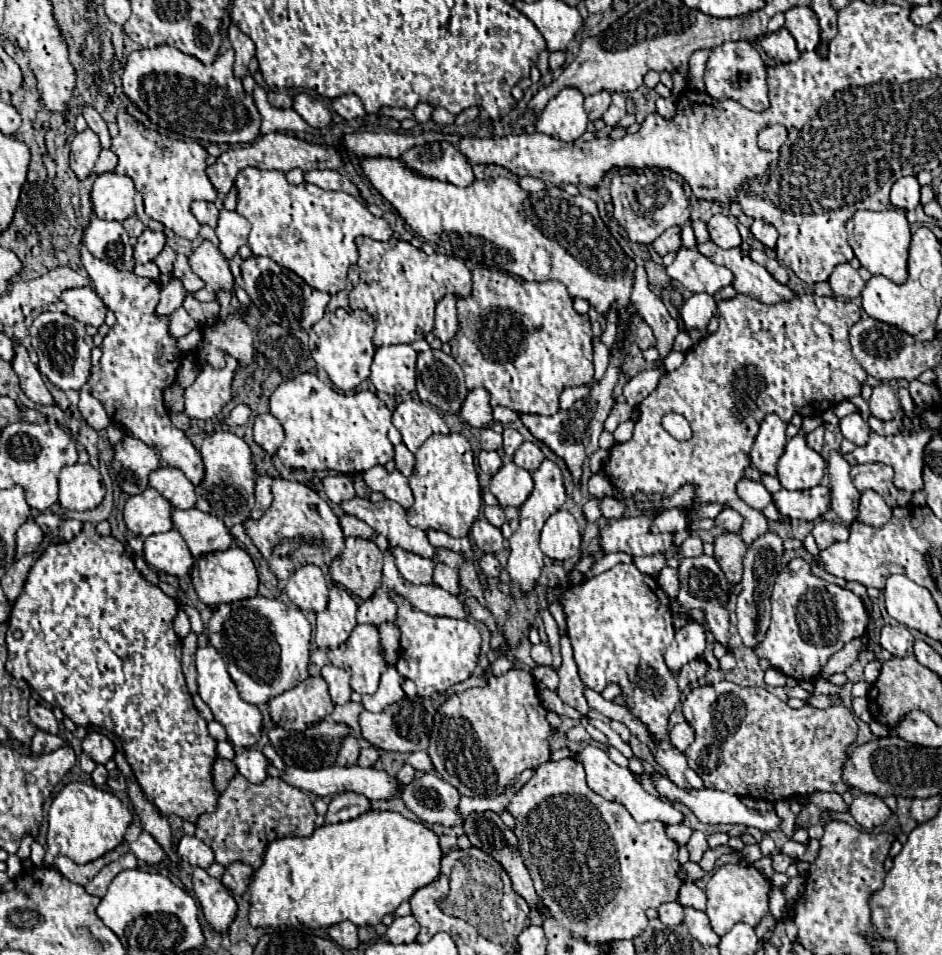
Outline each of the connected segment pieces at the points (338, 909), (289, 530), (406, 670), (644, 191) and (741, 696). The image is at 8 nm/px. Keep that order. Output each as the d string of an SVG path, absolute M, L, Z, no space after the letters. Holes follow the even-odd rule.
M371 809L361 817L323 825L309 837L281 837L269 843L263 865L255 871L249 885L251 911L249 923L253 927L279 927L279 925L305 925L305 927L331 927L341 921L355 925L377 925L389 913L393 913L403 901L435 881L441 871L441 847L439 837L425 823L409 821L395 811Z
M277 477L273 479L271 491L273 491L271 507L259 519L245 521L245 533L251 537L253 545L261 551L263 559L269 565L269 571L283 583L295 569L307 563L313 563L321 569L329 569L331 561L341 557L345 549L345 535L339 525L339 517L331 511L325 499L321 499L313 489L309 489L303 483ZM291 541L297 545L295 549L291 549L289 545Z
M395 595L393 599L399 605L399 615L395 623L401 629L401 651L395 665L399 675L411 679L417 685L417 693L423 697L445 691L455 683L467 681L477 667L481 645L479 629L467 619L433 617L421 611L413 611L411 605L399 595Z
M615 171L611 179L611 197L615 207L615 219L625 229L627 239L635 243L651 245L665 229L673 225L685 225L689 221L689 203L683 187L667 175Z
M719 681L715 685L703 685L703 687L695 687L687 699L683 701L683 713L685 713L685 719L687 723L695 729L695 741L689 745L689 753L685 751L687 755L687 761L689 761L689 767L705 781L705 787L709 789L719 789L719 791L725 791L725 793L731 793L731 795L737 795L737 797L751 797L751 799L763 799L763 801L769 801L769 803L777 803L777 801L785 801L789 797L803 797L803 795L811 795L815 791L835 791L835 793L845 793L849 791L849 785L843 783L841 775L843 775L843 763L847 761L847 747L855 741L857 737L857 723L853 719L853 713L843 707L843 705L831 705L829 709L817 709L813 705L803 705L801 709L791 709L787 703L783 703L781 699L777 699L773 693L769 693L767 689L753 689L753 687L741 687L741 685L735 685L731 681ZM709 755L717 755L717 767L709 767Z

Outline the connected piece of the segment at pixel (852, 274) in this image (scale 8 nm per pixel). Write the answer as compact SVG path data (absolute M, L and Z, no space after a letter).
M843 263L843 265L837 265L835 271L831 273L829 285L831 285L835 295L855 299L855 297L861 295L865 281L859 277L857 269L853 269L849 263Z

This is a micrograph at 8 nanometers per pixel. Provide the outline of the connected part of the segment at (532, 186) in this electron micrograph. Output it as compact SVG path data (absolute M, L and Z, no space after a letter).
M521 177L521 179L519 179L519 187L521 187L523 191L527 191L527 193L533 193L533 191L543 191L543 189L547 189L547 185L545 185L543 181L535 179L535 177Z

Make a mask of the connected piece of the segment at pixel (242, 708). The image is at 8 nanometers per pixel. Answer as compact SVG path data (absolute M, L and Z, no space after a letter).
M207 645L205 649L197 649L197 683L199 683L199 695L201 699L211 707L215 719L227 729L227 737L235 747L251 747L261 739L261 713L255 705L245 703L239 693L235 683L231 681L225 661L221 655Z

